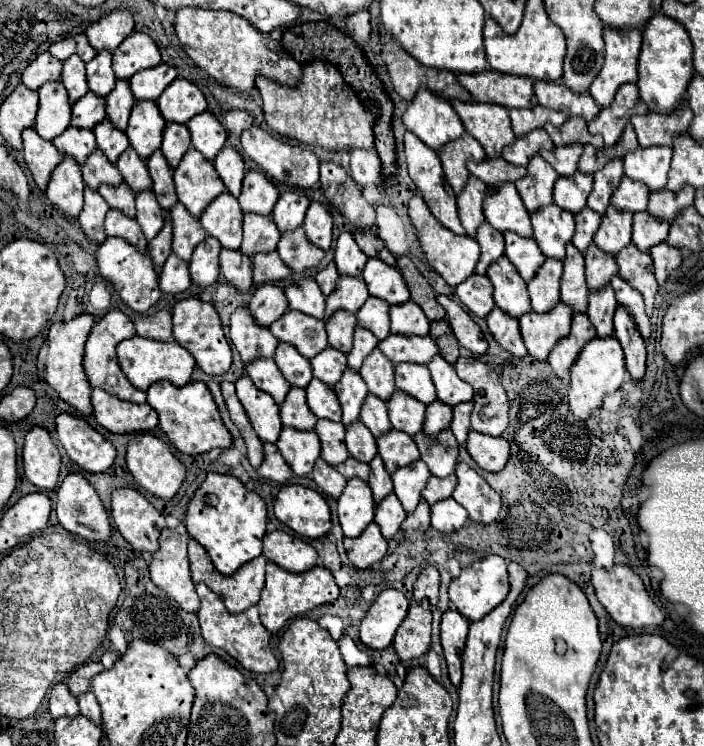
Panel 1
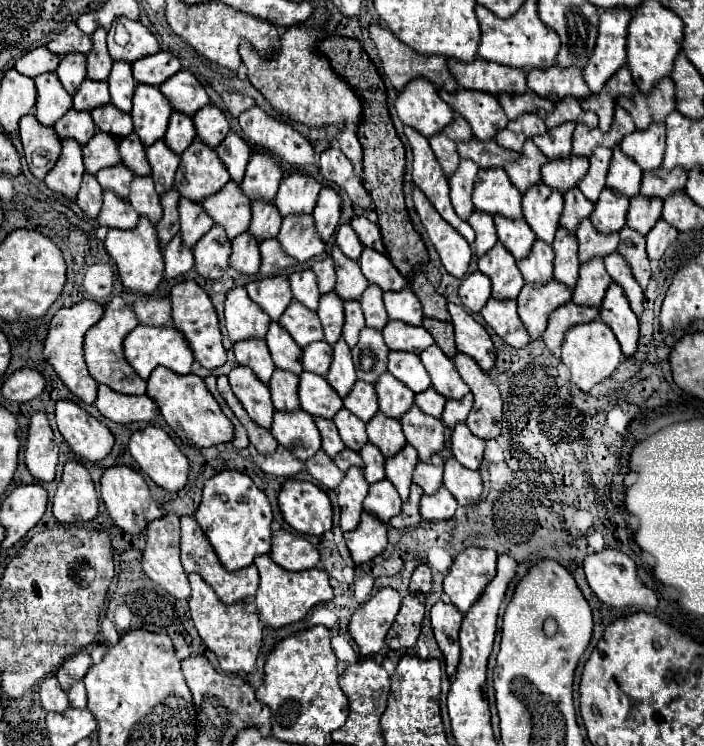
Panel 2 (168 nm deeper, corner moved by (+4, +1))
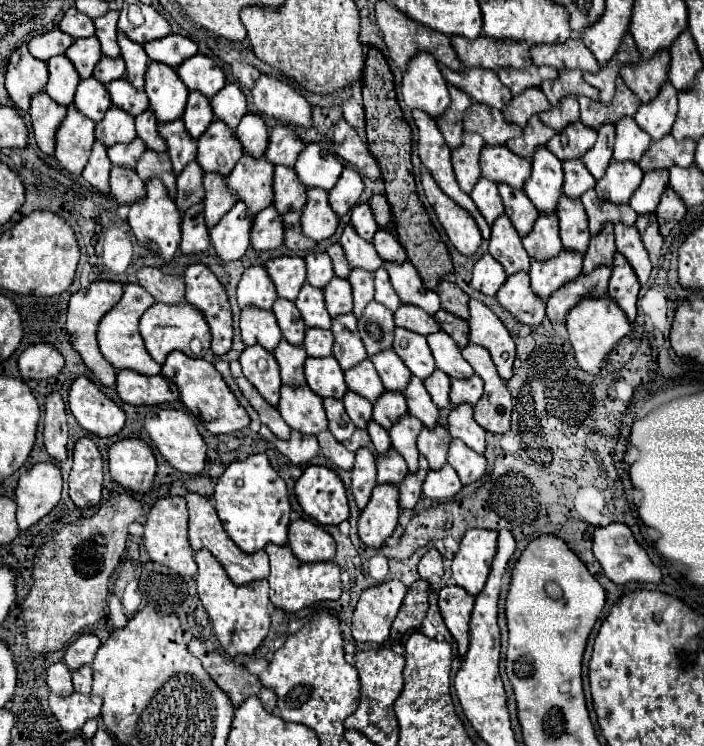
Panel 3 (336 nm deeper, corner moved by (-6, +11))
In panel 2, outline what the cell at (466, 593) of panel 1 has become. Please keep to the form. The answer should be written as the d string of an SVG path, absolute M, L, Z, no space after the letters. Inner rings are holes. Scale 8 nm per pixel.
M468 548L454 558L454 564L444 578L444 592L462 614L468 612L482 596L486 584L494 578L496 558L498 554L490 548Z

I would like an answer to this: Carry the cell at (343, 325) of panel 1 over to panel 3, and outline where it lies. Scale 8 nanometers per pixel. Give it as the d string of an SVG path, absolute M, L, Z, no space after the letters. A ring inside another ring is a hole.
M332 278L330 284L324 288L324 296L326 296L326 310L332 318L352 312L352 288L348 280Z

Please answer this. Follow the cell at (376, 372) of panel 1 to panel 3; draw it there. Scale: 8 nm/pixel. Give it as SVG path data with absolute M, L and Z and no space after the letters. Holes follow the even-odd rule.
M372 300L366 306L362 320L358 320L358 330L360 330L362 342L364 342L370 358L374 354L380 354L380 352L392 348L394 328L396 326L392 320L392 312L388 308L382 308L382 304Z

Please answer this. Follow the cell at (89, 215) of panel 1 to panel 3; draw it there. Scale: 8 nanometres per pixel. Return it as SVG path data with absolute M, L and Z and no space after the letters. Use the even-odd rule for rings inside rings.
M94 142L94 148L92 148L92 156L82 172L82 178L92 186L96 188L98 192L102 194L108 194L110 188L108 188L108 176L110 176L110 160L106 156L106 148L100 144L100 142Z

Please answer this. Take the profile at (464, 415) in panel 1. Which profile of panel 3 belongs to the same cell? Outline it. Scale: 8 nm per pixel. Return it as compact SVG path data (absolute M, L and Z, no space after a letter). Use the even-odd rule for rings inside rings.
M472 376L468 380L452 380L450 402L452 406L458 406L458 404L474 406L480 400L482 392L484 392L484 384L480 376Z

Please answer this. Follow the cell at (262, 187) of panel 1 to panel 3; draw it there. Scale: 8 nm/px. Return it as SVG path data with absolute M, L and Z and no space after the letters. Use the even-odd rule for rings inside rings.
M278 126L270 134L264 158L270 164L282 164L282 166L292 168L294 162L296 162L296 158L298 158L298 154L302 152L302 148L304 148L304 144L294 134L294 130L290 130L286 126Z

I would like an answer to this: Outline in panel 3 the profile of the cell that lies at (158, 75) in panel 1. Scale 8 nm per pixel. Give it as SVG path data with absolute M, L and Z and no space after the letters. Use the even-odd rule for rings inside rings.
M170 34L170 36L156 40L156 42L146 42L144 50L150 60L162 62L170 68L176 68L184 60L198 54L198 46L190 38L180 36L180 34Z

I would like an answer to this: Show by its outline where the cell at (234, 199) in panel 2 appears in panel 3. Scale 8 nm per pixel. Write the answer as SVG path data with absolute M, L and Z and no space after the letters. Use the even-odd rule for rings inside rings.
M242 156L242 160L234 166L230 176L226 178L226 186L230 192L238 196L240 202L246 204L248 214L256 216L260 210L272 204L272 180L274 166L268 164L266 158L254 160L250 156Z

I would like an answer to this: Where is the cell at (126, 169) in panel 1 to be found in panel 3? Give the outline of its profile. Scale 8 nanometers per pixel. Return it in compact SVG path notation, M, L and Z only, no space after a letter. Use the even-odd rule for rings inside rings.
M150 108L136 118L136 132L138 132L138 138L146 144L146 148L154 150L154 152L166 152L166 144L158 136L156 126L158 126L158 122L154 120L154 114L150 112Z

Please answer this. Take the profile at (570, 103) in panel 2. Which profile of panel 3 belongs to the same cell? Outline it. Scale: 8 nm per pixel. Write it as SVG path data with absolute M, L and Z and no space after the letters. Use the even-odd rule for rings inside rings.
M560 72L558 80L554 84L544 84L542 86L542 92L546 94L546 98L550 100L552 106L558 106L562 98L566 96L586 96L590 100L598 100L600 98L600 92L586 84L584 78L582 78L582 72Z

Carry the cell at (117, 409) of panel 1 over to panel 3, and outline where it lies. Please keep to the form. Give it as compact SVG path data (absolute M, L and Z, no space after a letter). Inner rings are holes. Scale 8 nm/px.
M132 370L118 372L116 392L122 402L132 406L154 406L178 400L178 388L164 376L142 376Z

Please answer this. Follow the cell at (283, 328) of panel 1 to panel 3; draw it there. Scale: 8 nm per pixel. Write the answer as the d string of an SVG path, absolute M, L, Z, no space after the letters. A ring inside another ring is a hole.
M304 284L294 304L300 310L300 314L304 318L304 324L308 328L330 328L332 326L332 318L324 308L322 290L318 290L310 284Z

